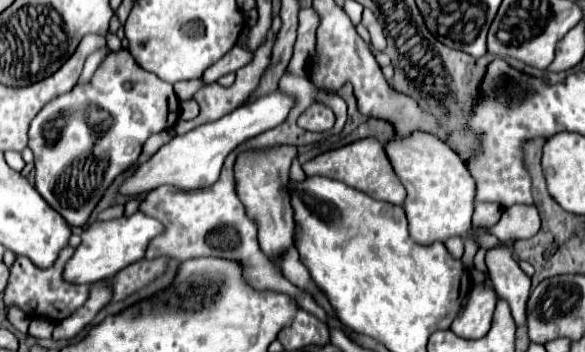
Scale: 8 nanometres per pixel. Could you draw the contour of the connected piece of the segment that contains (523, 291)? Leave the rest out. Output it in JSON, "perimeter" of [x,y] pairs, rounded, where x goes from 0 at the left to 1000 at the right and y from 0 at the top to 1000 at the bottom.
{"perimeter":[[[865,696],[834,707],[834,719],[831,719],[831,759],[834,759],[838,793],[841,793],[841,810],[844,810],[848,832],[851,832],[851,844],[858,844],[858,849],[865,849],[872,861],[879,912],[885,923],[899,923],[899,855],[906,844],[906,787],[885,759],[885,747],[875,736],[875,713]]]}

